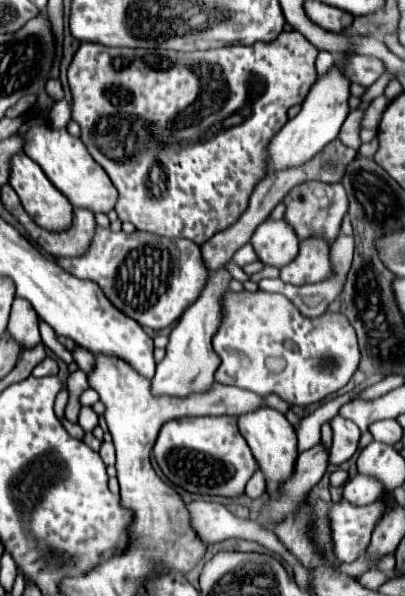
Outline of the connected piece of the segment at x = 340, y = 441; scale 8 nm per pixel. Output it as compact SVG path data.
M340 414L330 420L332 432L334 432L334 442L330 450L330 464L340 465L346 460L350 460L358 449L360 440L360 430L354 422L342 418Z

